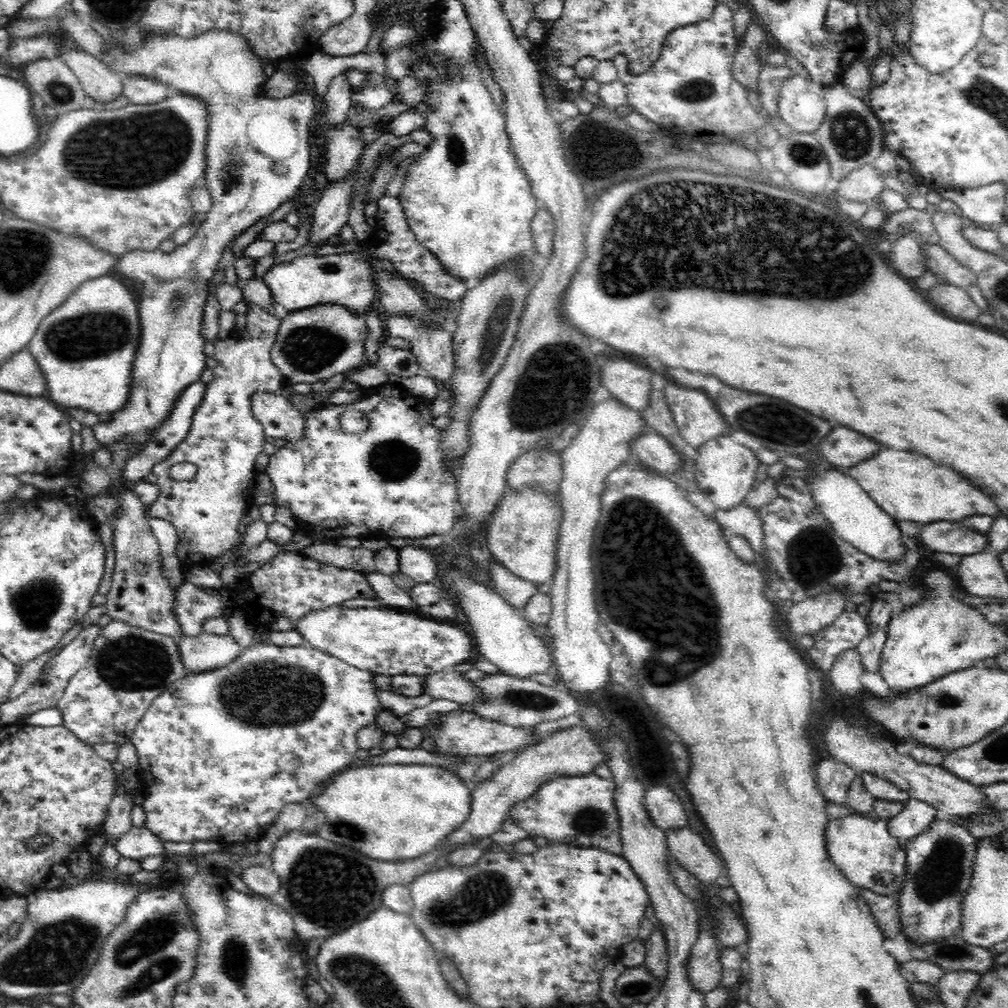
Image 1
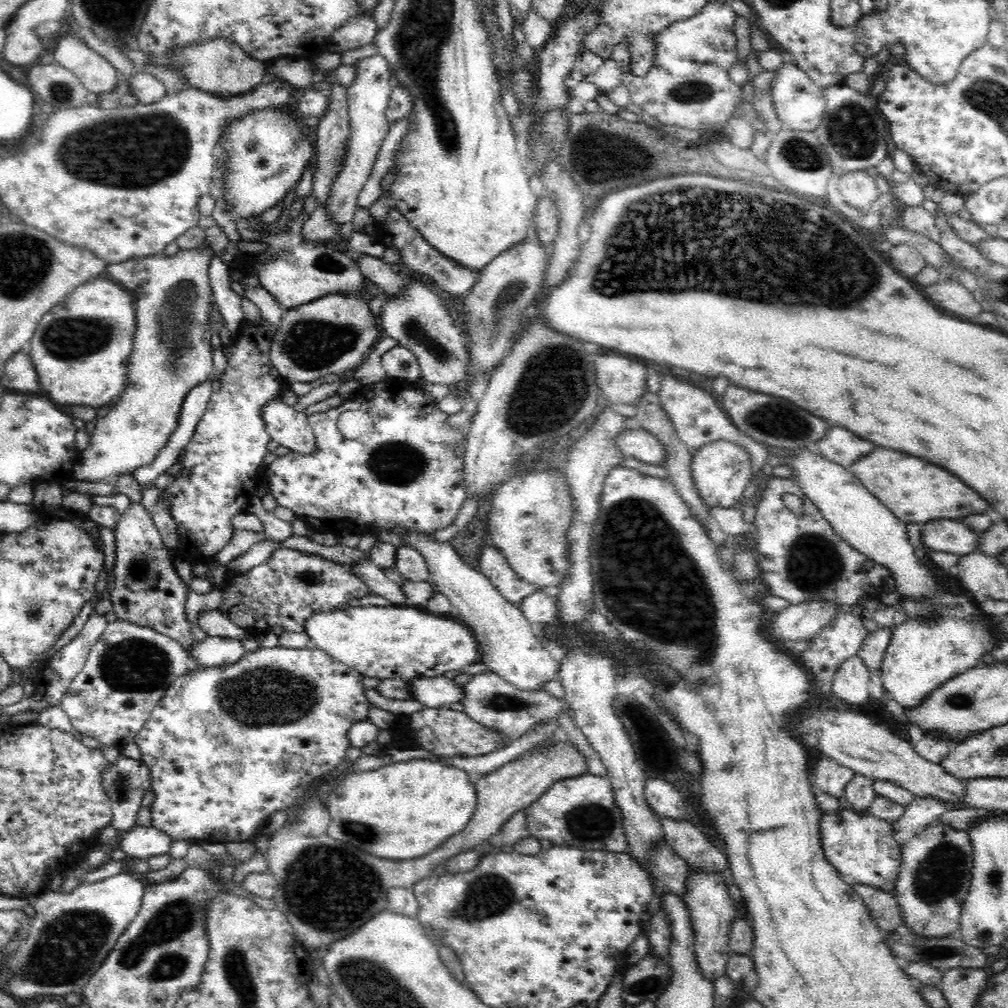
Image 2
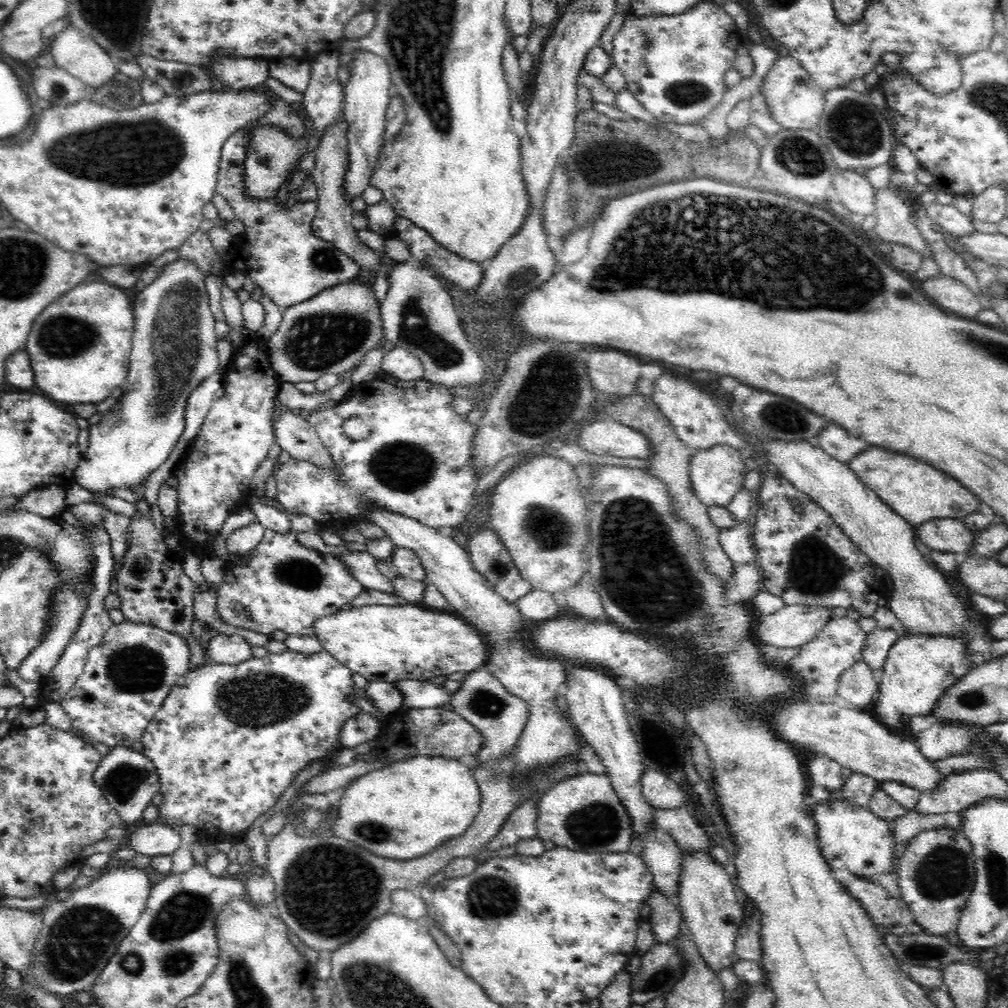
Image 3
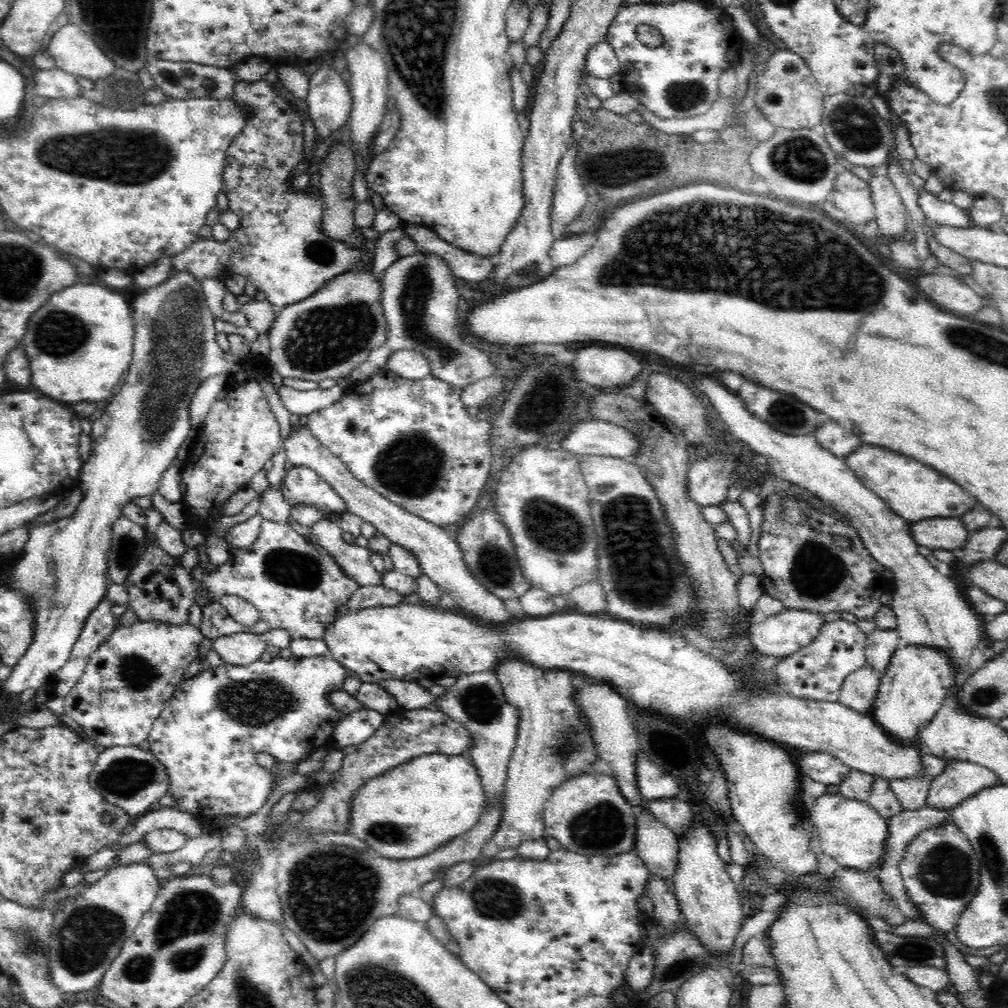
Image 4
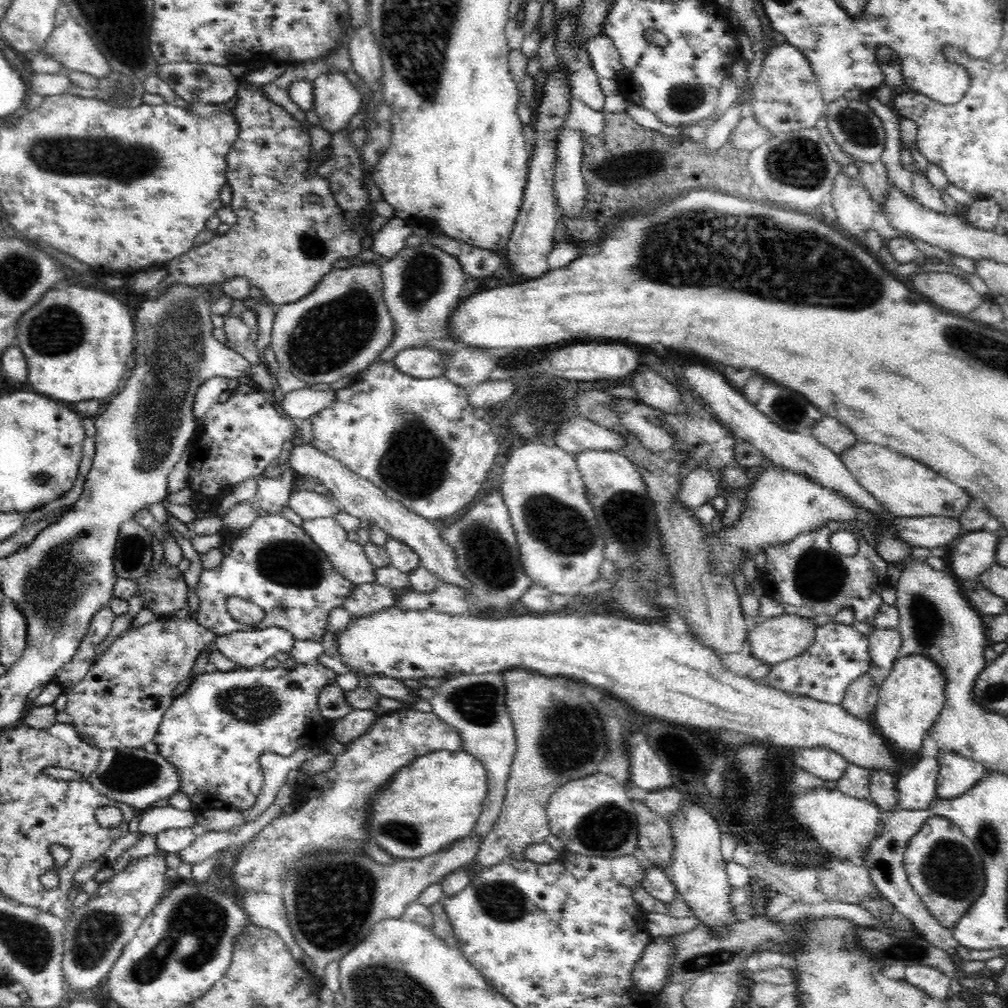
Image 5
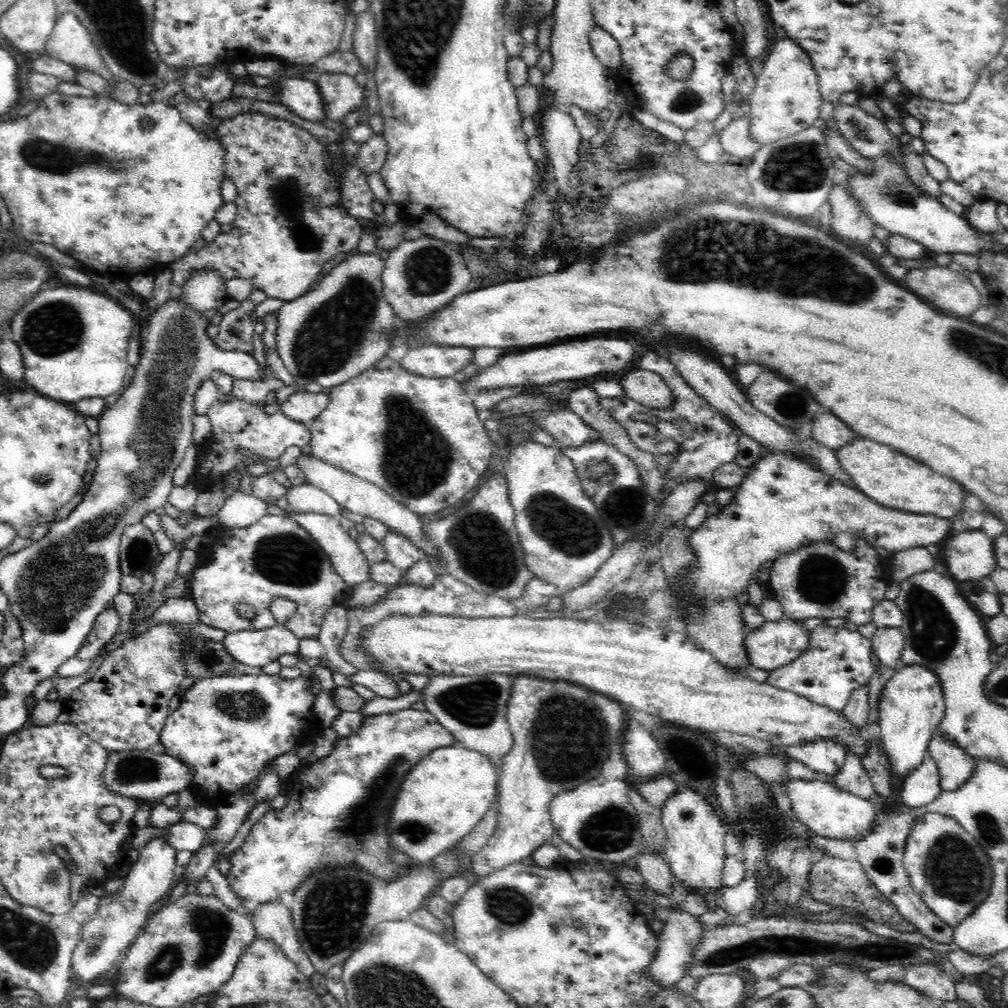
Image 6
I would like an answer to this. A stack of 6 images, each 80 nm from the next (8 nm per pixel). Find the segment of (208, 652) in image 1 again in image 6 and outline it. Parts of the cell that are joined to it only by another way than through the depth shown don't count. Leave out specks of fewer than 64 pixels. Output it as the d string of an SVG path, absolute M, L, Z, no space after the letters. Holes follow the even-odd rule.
M276 624L272 628L264 630L240 630L234 633L227 633L227 638L222 641L227 652L238 662L248 666L266 666L270 662L278 661L280 656L286 654L296 655L299 652L301 639L288 630L285 625Z

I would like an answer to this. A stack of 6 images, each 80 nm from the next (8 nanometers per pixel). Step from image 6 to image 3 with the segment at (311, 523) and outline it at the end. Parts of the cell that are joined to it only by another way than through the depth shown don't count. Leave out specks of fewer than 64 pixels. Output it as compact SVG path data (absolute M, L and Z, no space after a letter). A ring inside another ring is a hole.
M346 551L339 559L348 567L350 575L365 589L394 594L391 579L380 573L376 558L368 551Z

